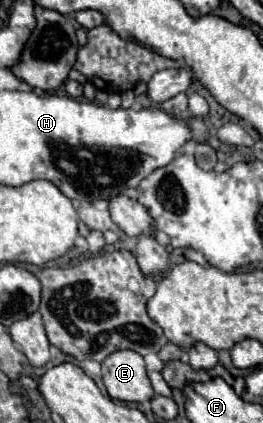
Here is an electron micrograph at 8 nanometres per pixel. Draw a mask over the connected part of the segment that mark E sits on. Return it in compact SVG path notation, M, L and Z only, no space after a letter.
M119 350L103 362L103 384L113 400L147 402L155 396L145 372L143 356L131 350Z

